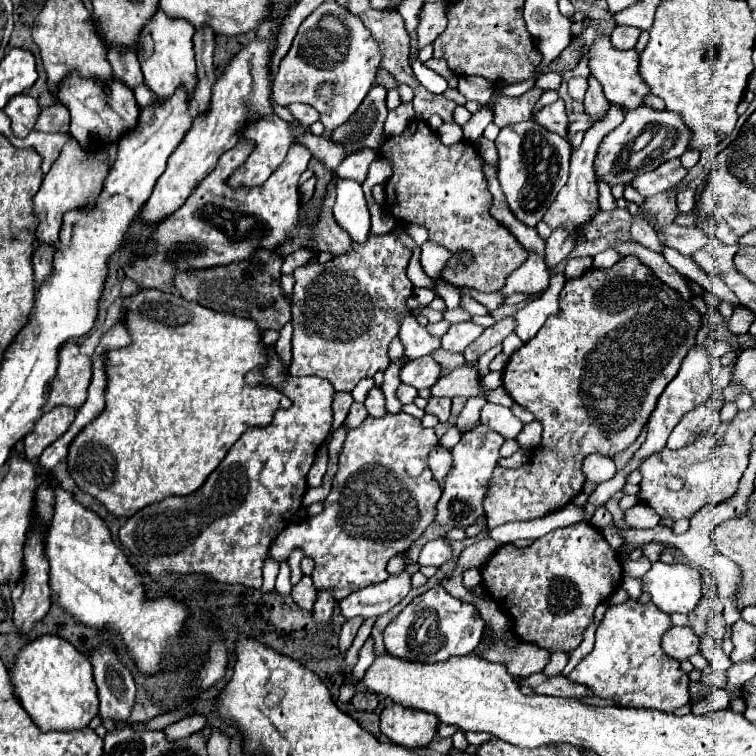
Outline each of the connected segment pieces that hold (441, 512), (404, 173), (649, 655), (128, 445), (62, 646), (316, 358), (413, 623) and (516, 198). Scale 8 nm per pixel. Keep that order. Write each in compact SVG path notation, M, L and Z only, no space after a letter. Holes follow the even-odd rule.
M480 424L478 428L474 428L462 436L462 440L452 450L454 464L446 478L444 492L442 492L442 498L436 508L438 510L436 522L448 524L448 522L456 520L456 516L458 516L458 528L468 528L484 514L482 502L488 494L490 476L498 464L498 450L502 444L504 444L504 438L496 436L496 432L492 432L490 428L484 428L484 424ZM456 506L458 506L458 510L456 510Z
M412 120L402 134L390 136L384 142L382 156L394 166L386 182L390 214L400 222L424 224L430 240L452 252L444 278L458 288L474 288L478 292L500 290L506 278L528 258L528 252L490 214L492 194L476 148L468 142L444 146L424 120ZM462 252L472 254L468 264L460 264L458 254Z
M628 598L622 604L614 604L598 624L594 650L568 674L568 678L592 688L600 698L616 698L620 706L674 712L690 702L690 678L680 670L680 662L666 656L660 646L664 632L670 628L670 616L660 612L652 602L642 604Z
M148 288L126 298L122 310L134 344L108 352L106 408L72 442L68 472L74 482L104 504L108 512L118 518L130 518L148 504L198 490L242 432L254 426L268 426L274 412L288 408L290 400L268 384L244 382L246 372L268 364L268 346L262 344L262 330L254 320L220 314L188 302L180 294Z
M40 636L26 644L14 660L10 674L14 694L42 732L80 730L98 716L98 696L90 660L60 636Z
M388 232L388 234L370 234L368 240L364 244L354 244L352 250L348 254L342 254L342 256L334 256L330 262L324 262L324 264L304 264L300 268L294 270L294 276L296 276L296 286L294 286L294 298L292 298L292 324L294 324L294 336L292 336L292 364L288 368L288 372L292 376L320 376L320 378L326 378L336 390L342 390L342 392L352 392L354 386L362 380L362 378L372 378L376 372L384 372L390 364L388 360L388 344L390 340L398 334L400 330L400 318L410 314L412 310L408 308L406 300L412 296L412 282L410 278L406 276L406 268L408 268L408 262L412 258L412 250L406 248L396 234Z
M434 586L424 594L416 596L396 616L396 620L388 624L388 628L384 630L384 646L386 652L396 658L408 662L434 664L444 662L452 656L472 654L482 640L482 632L484 620L480 620L480 614L476 612L476 608L472 608L472 604L464 604L450 596L444 588Z
M524 120L500 130L496 150L500 156L498 180L508 198L510 210L526 226L536 226L568 180L568 164L572 154L568 140L548 132L544 126L536 124L536 120Z

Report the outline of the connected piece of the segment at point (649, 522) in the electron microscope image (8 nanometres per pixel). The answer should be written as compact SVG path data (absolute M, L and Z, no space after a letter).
M636 504L634 508L626 510L626 524L630 528L654 528L658 524L660 516L646 504Z

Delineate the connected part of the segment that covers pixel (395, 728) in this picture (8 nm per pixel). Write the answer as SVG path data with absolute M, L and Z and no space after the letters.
M394 704L382 710L380 732L396 746L412 750L426 748L438 732L438 720L424 710Z

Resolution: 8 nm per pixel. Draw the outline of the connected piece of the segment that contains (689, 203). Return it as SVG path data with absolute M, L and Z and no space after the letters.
M682 190L682 192L678 192L678 210L682 212L682 214L688 214L688 212L692 212L692 208L694 208L694 190Z

